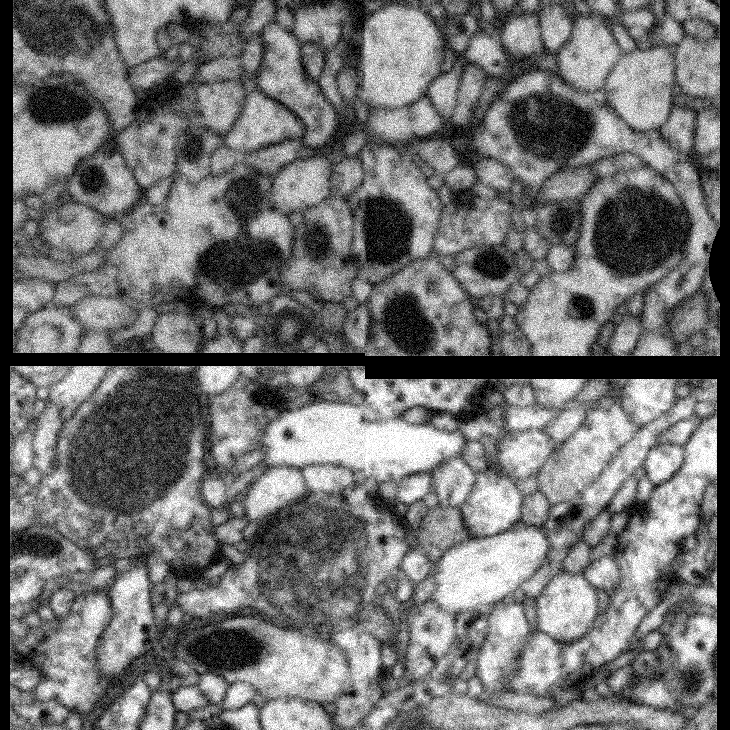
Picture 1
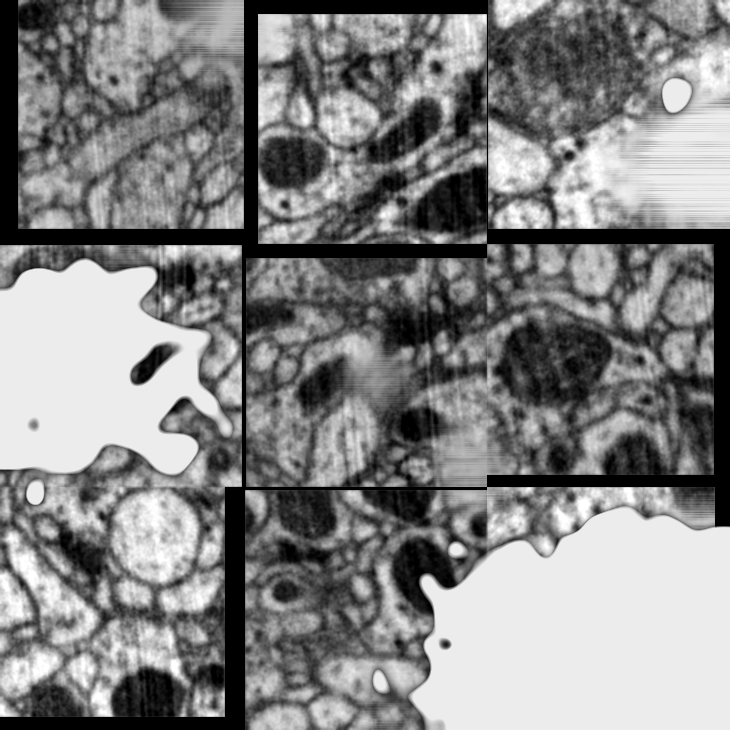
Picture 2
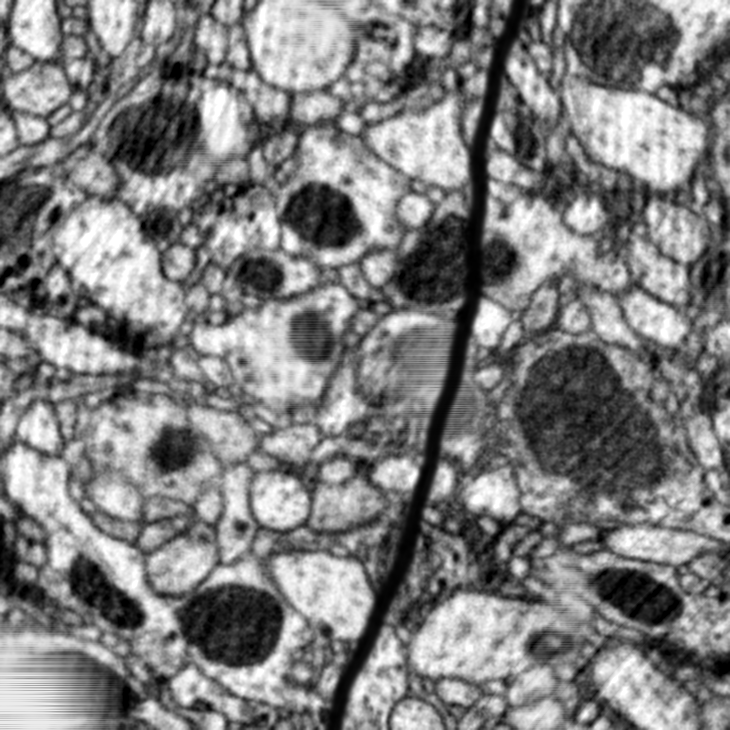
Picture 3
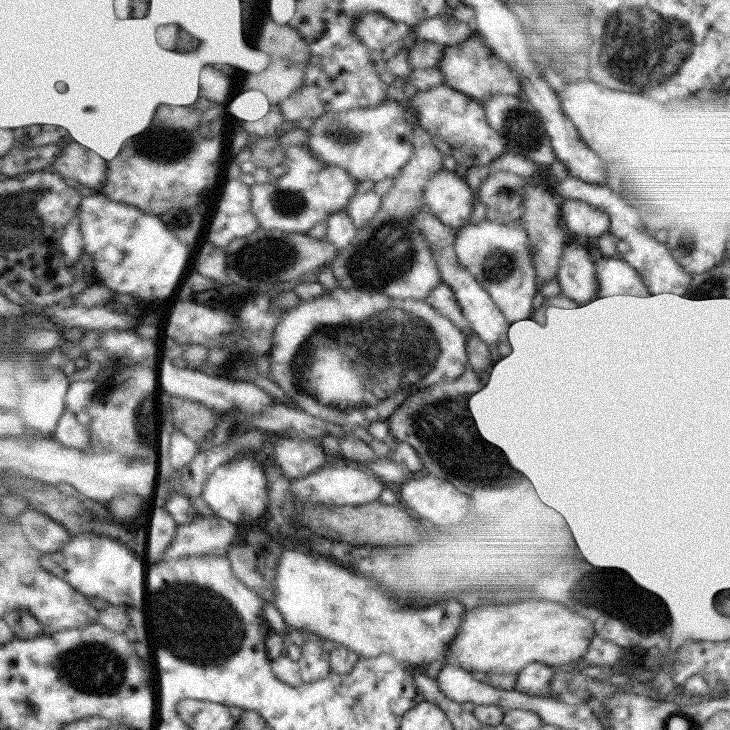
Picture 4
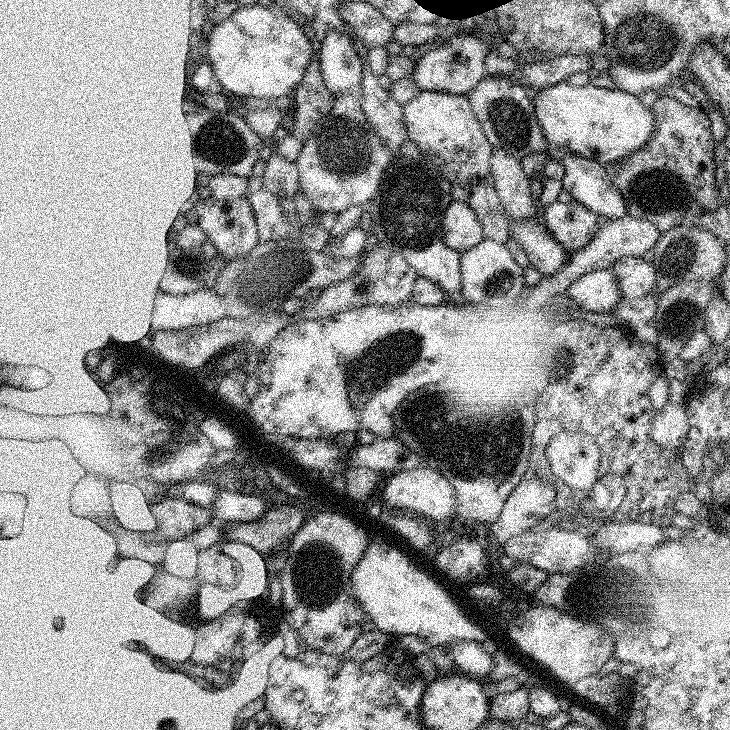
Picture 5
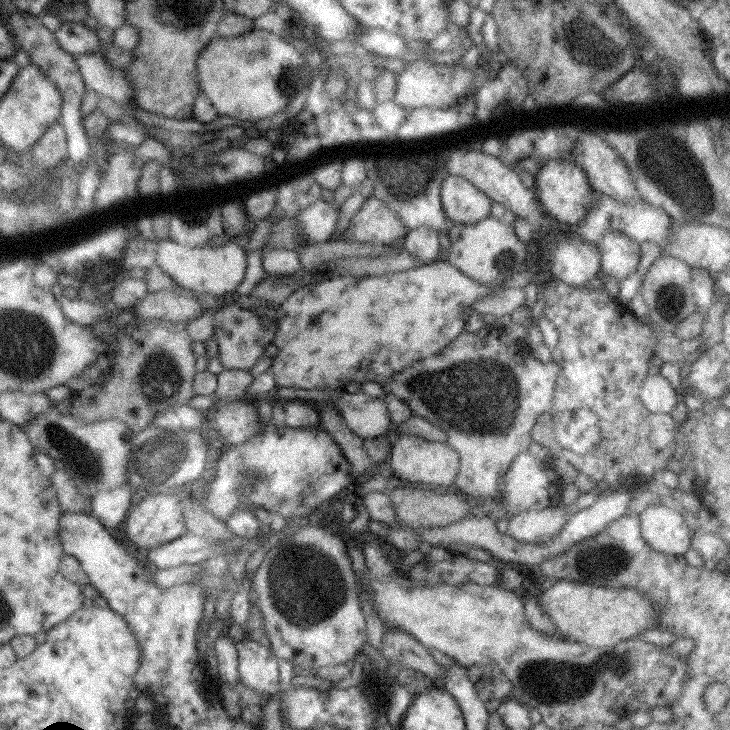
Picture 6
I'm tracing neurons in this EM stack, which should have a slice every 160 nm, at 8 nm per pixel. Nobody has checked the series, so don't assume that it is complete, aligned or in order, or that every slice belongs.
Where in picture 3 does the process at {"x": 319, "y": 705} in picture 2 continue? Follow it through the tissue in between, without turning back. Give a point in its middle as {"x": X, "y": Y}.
{"x": 396, "y": 473}

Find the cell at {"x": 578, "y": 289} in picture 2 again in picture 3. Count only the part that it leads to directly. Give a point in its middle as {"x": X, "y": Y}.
{"x": 111, "y": 12}

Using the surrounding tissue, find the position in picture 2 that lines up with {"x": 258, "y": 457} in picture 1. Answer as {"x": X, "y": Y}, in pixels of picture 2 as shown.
{"x": 254, "y": 697}

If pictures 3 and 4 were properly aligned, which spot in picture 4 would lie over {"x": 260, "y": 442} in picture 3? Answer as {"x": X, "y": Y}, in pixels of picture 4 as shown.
{"x": 206, "y": 418}

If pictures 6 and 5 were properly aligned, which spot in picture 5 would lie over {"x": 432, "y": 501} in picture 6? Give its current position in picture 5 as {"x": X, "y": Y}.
{"x": 422, "y": 531}

